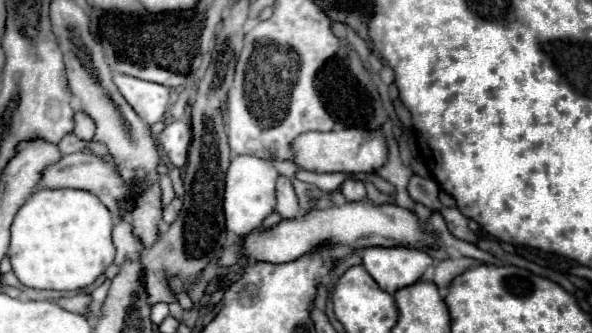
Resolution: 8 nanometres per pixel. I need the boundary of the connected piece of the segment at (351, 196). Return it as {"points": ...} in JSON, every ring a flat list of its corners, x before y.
{"points":[[346,178,340,186,340,192,344,194,344,198,348,202,358,202,362,198,366,198,366,188,364,188,364,182,362,180,356,180,356,178]]}

